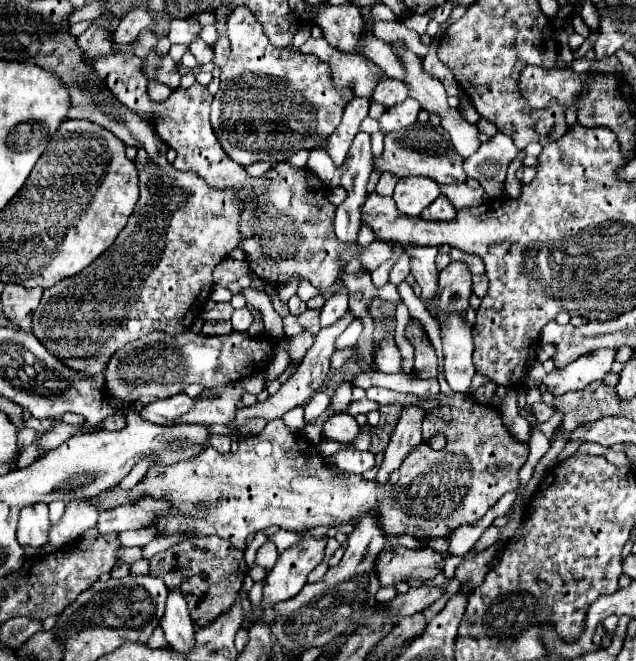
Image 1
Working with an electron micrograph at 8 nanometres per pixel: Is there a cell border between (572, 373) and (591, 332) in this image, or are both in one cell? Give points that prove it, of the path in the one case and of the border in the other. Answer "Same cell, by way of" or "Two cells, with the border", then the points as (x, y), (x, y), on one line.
Two cells, with the border (556, 367), (561, 369), (577, 360), (577, 358), (580, 358), (583, 354), (596, 349), (610, 347), (616, 347), (617, 349)

